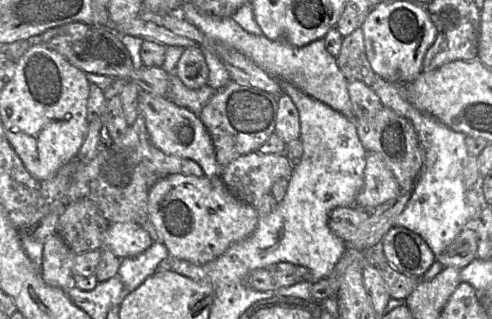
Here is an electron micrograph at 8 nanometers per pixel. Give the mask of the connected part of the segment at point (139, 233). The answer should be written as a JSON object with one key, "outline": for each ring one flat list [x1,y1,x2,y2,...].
{"outline":[[131,222,110,223,104,233,103,248,120,259,136,257,153,243,150,235,139,225]]}

